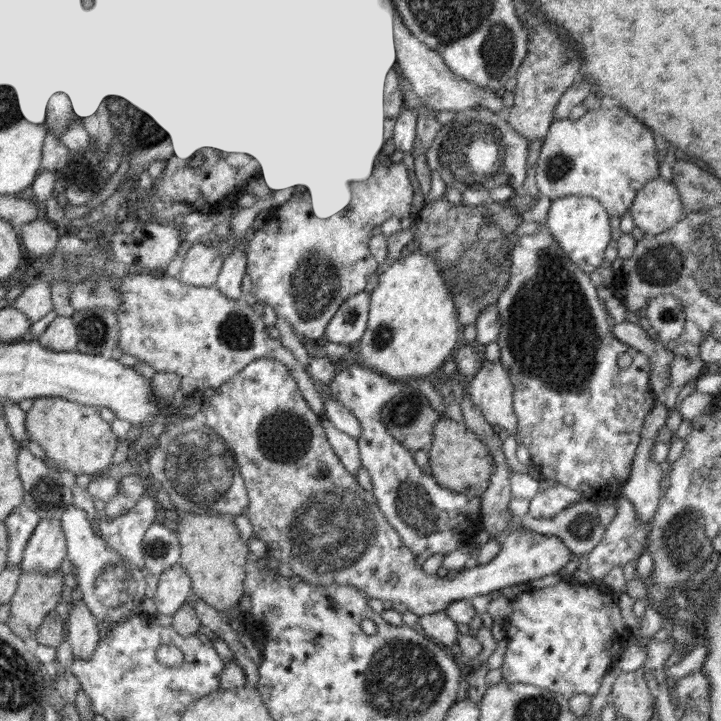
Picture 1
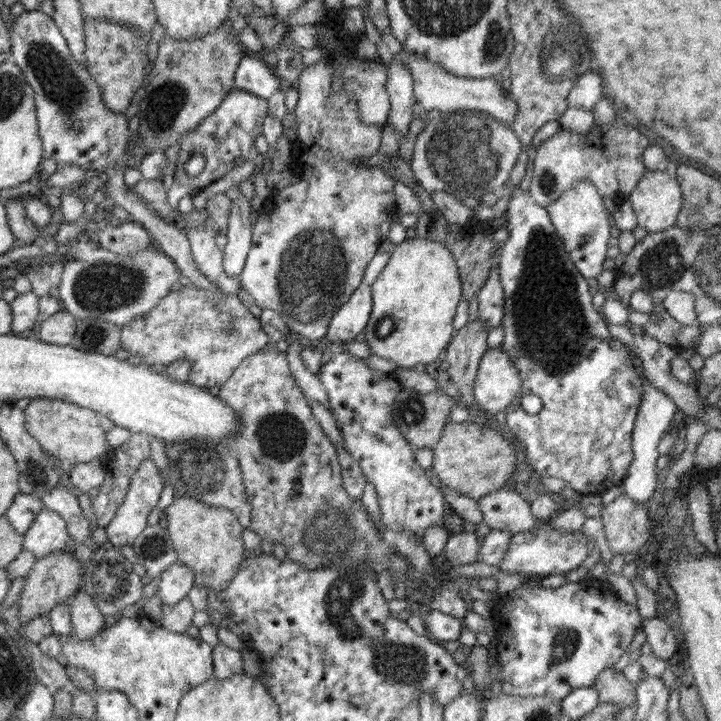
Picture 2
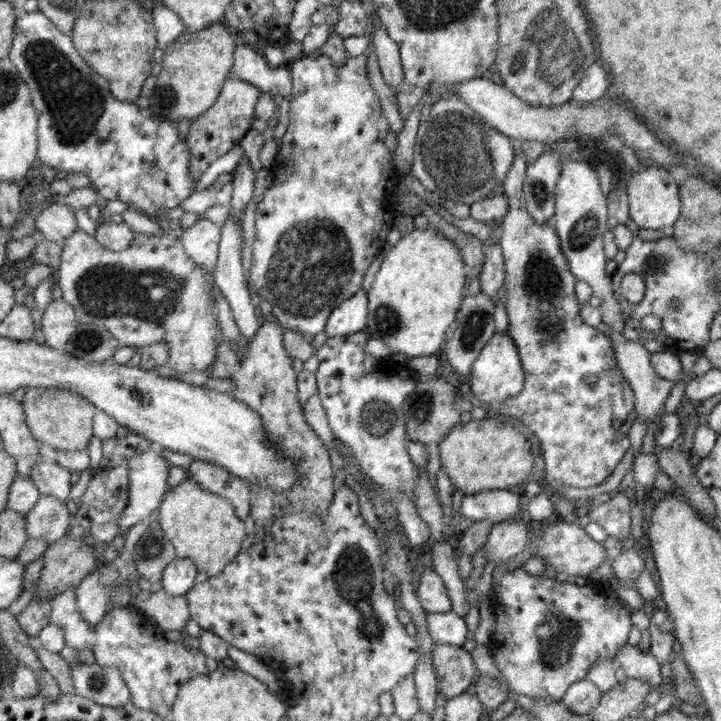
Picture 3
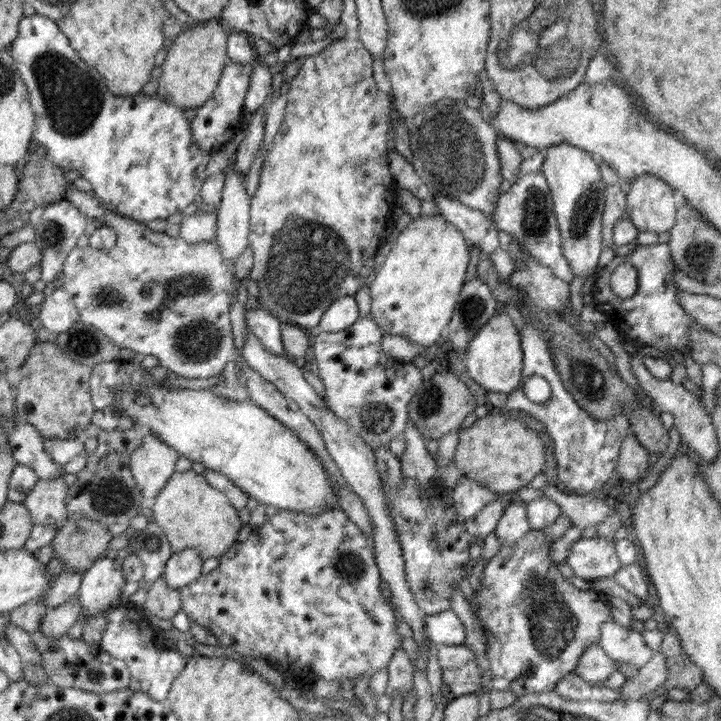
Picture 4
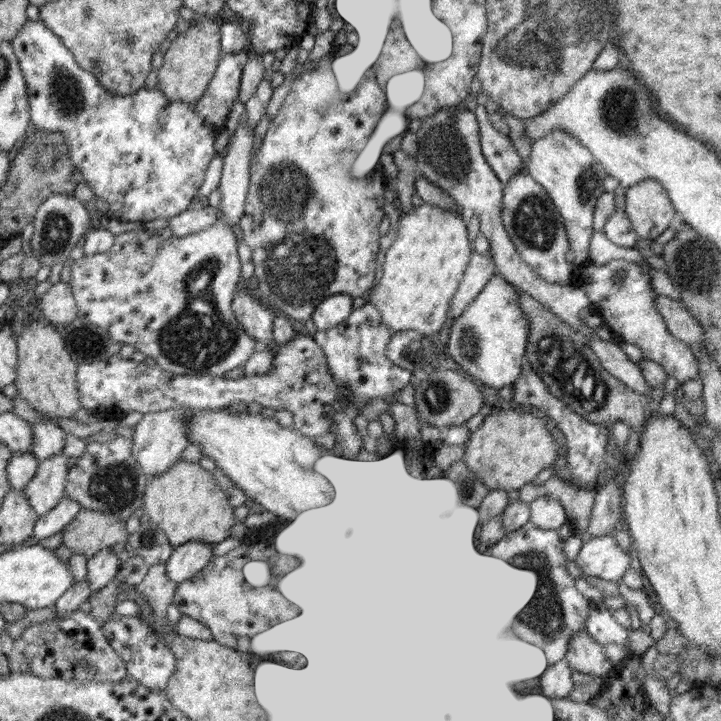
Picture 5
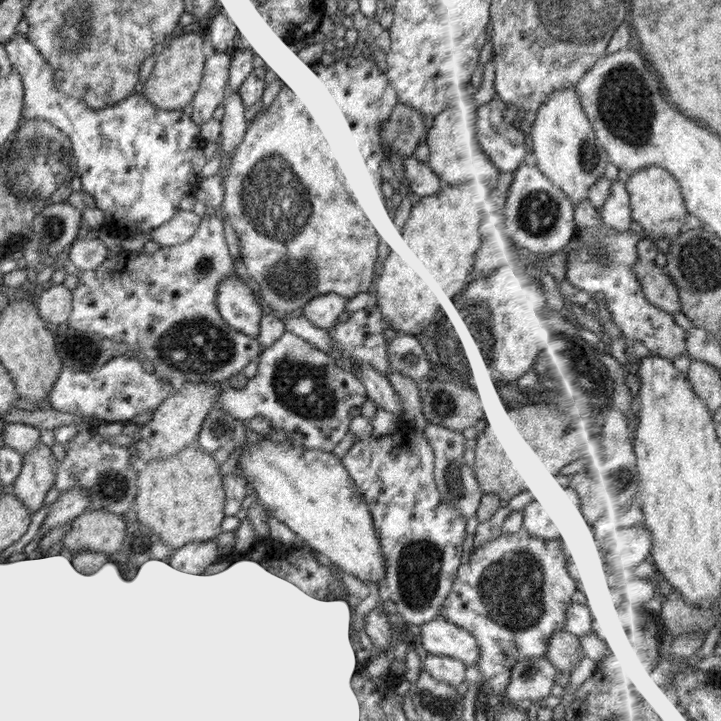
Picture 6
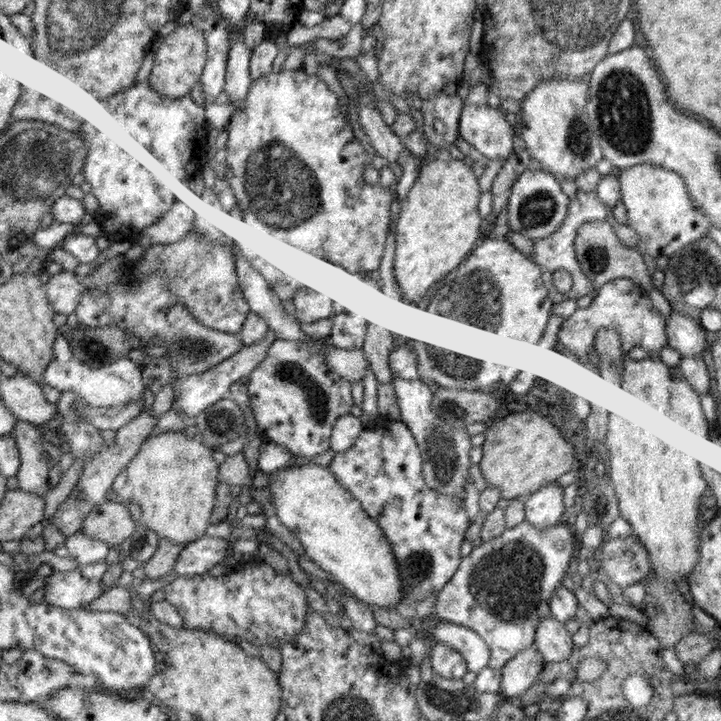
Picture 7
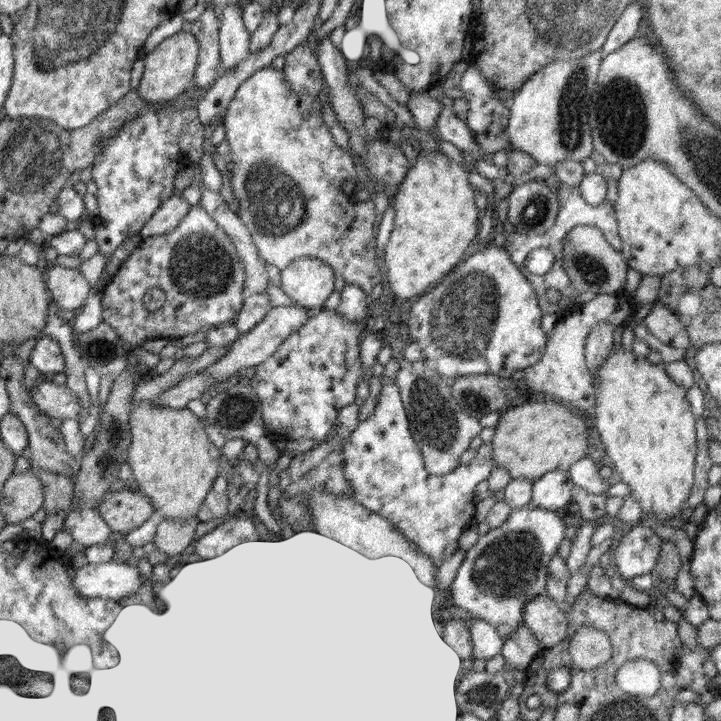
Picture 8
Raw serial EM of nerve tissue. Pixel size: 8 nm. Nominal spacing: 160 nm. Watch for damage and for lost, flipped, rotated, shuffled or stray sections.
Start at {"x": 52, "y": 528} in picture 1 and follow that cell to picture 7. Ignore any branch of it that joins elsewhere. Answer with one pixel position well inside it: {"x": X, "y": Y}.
{"x": 40, "y": 461}

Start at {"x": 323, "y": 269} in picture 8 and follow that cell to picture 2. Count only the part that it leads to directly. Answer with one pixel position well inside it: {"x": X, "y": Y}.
{"x": 349, "y": 323}

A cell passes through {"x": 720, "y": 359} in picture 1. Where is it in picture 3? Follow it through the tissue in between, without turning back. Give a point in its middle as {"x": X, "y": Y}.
{"x": 702, "y": 387}

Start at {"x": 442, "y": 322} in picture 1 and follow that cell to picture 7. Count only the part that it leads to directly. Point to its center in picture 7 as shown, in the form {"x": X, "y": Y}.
{"x": 440, "y": 225}

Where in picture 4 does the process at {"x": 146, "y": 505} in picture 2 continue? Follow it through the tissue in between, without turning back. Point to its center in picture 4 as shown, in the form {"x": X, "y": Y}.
{"x": 153, "y": 464}

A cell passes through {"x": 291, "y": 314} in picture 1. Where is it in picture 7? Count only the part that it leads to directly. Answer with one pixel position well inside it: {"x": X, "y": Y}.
{"x": 296, "y": 170}

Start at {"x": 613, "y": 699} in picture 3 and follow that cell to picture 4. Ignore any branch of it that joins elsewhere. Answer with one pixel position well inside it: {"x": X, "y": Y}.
{"x": 651, "y": 677}

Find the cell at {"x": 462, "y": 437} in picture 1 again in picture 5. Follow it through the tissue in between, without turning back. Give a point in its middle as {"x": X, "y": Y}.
{"x": 507, "y": 452}

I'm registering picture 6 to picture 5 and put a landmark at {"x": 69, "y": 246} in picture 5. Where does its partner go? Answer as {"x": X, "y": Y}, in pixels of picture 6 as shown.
{"x": 65, "y": 254}

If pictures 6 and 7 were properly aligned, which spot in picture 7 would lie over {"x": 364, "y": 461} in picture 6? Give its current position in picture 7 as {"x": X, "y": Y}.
{"x": 359, "y": 464}

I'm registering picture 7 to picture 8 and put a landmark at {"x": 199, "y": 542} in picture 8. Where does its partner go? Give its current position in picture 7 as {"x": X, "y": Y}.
{"x": 194, "y": 552}

